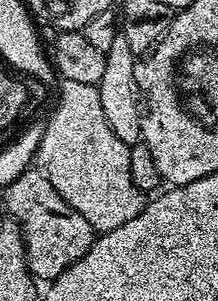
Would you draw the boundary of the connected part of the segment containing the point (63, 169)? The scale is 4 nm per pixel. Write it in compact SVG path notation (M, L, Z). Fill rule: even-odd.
M63 81L58 86L59 106L51 118L46 118L43 127L43 138L37 154L38 168L53 183L57 195L78 211L80 215L94 227L96 234L113 231L113 227L121 227L121 223L129 223L137 215L141 215L145 204L145 195L133 183L133 175L129 175L129 159L131 146L121 143L109 123L105 123L105 115L101 112L101 95L98 88L89 83L73 83Z

